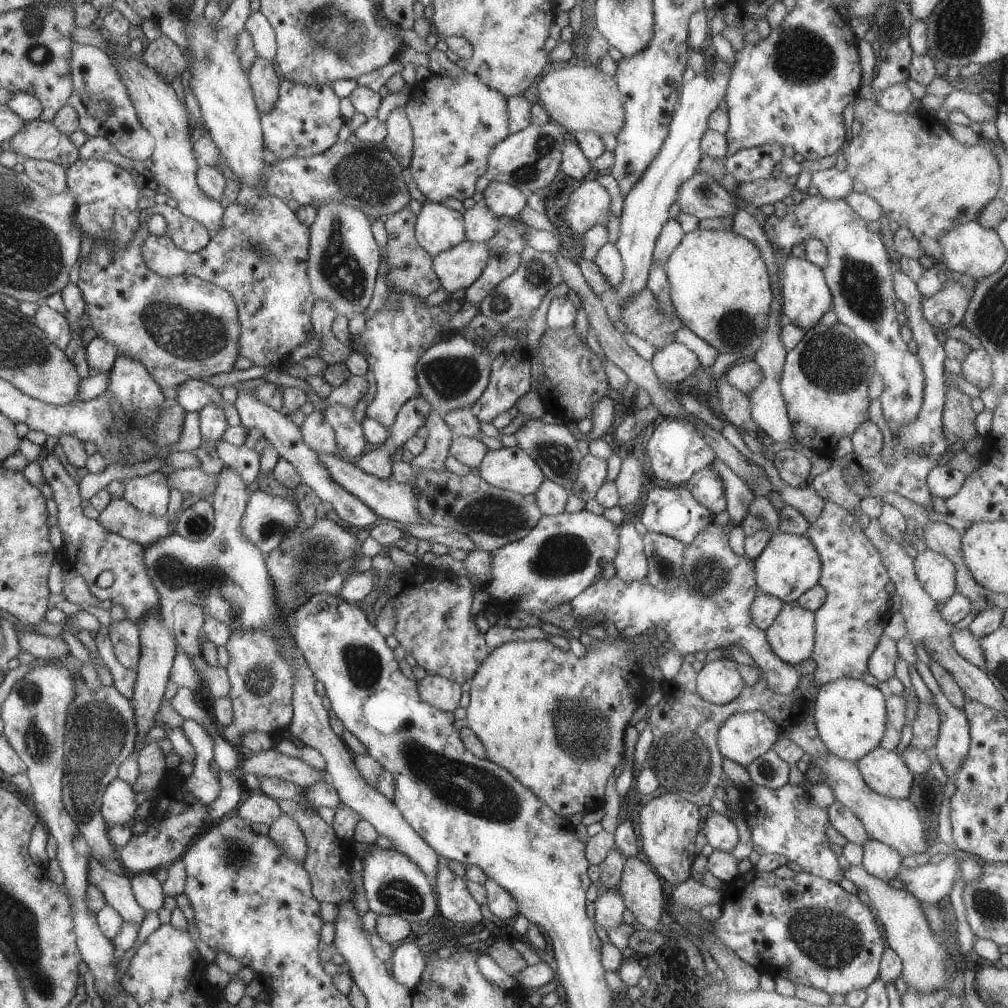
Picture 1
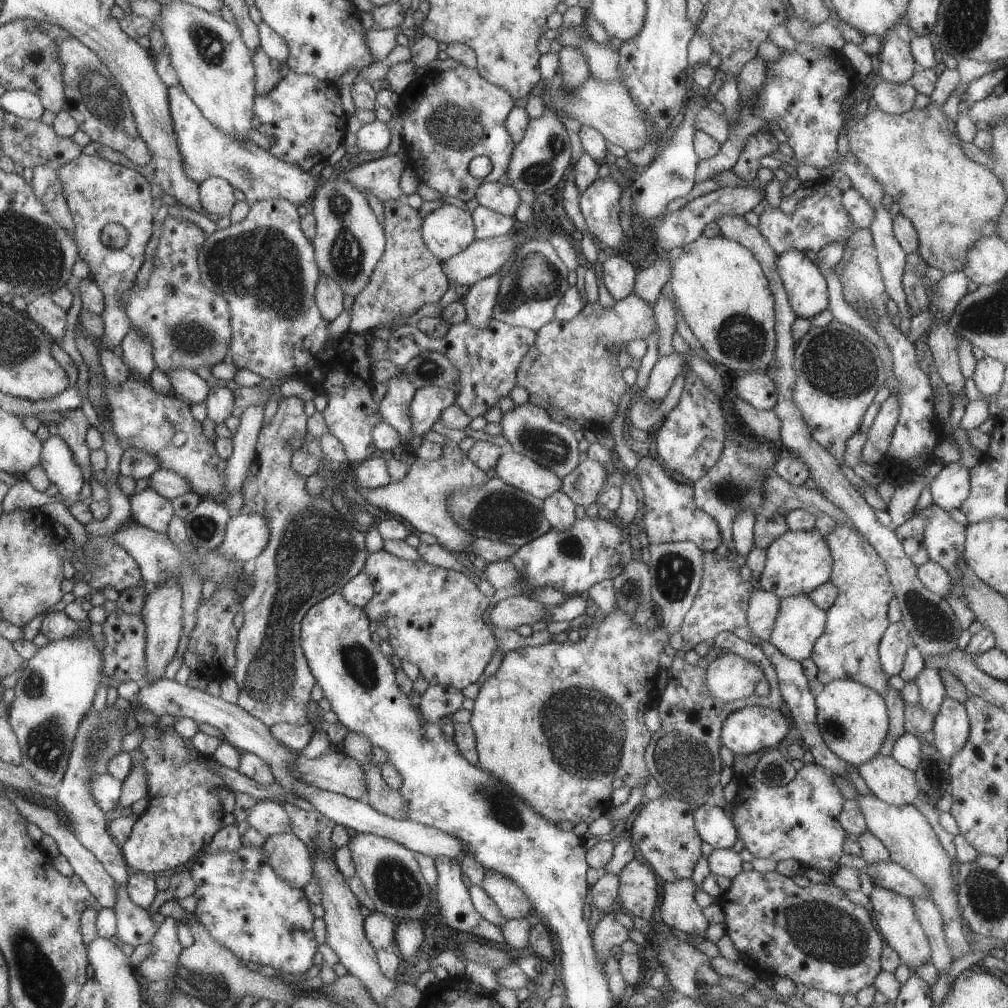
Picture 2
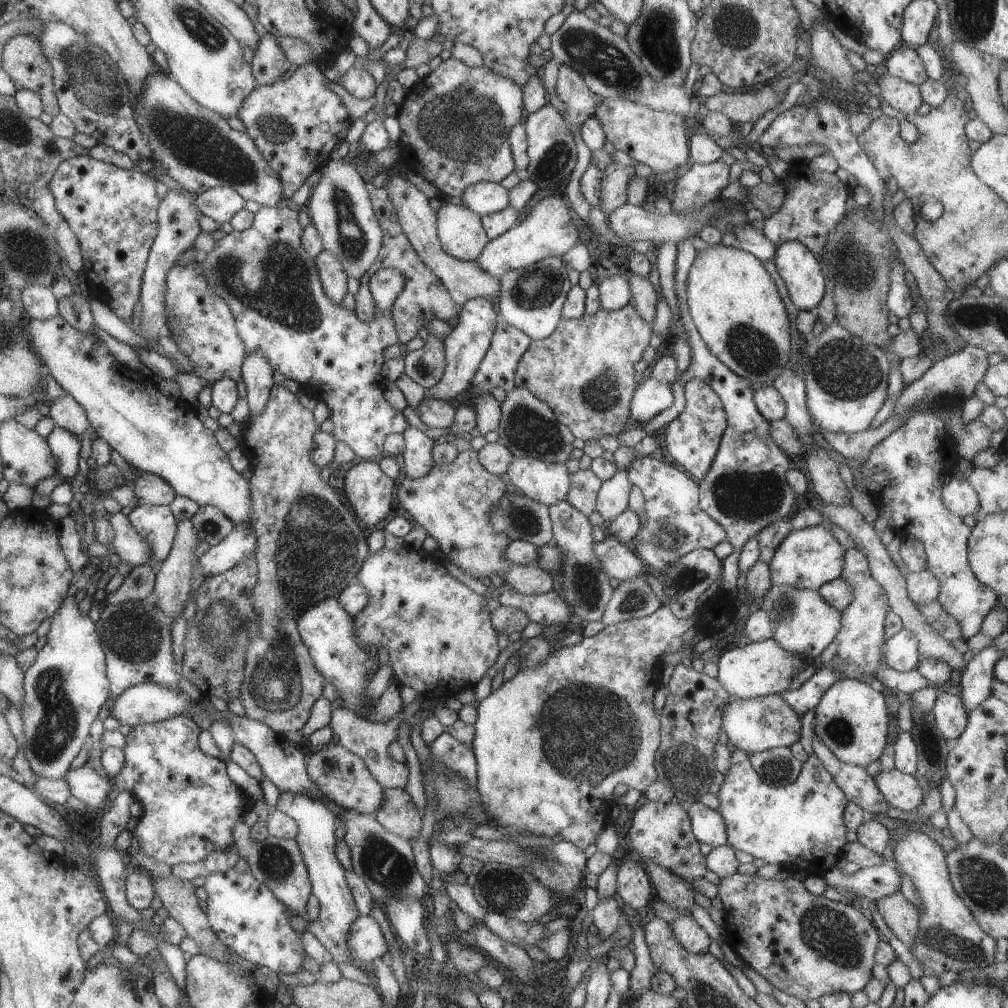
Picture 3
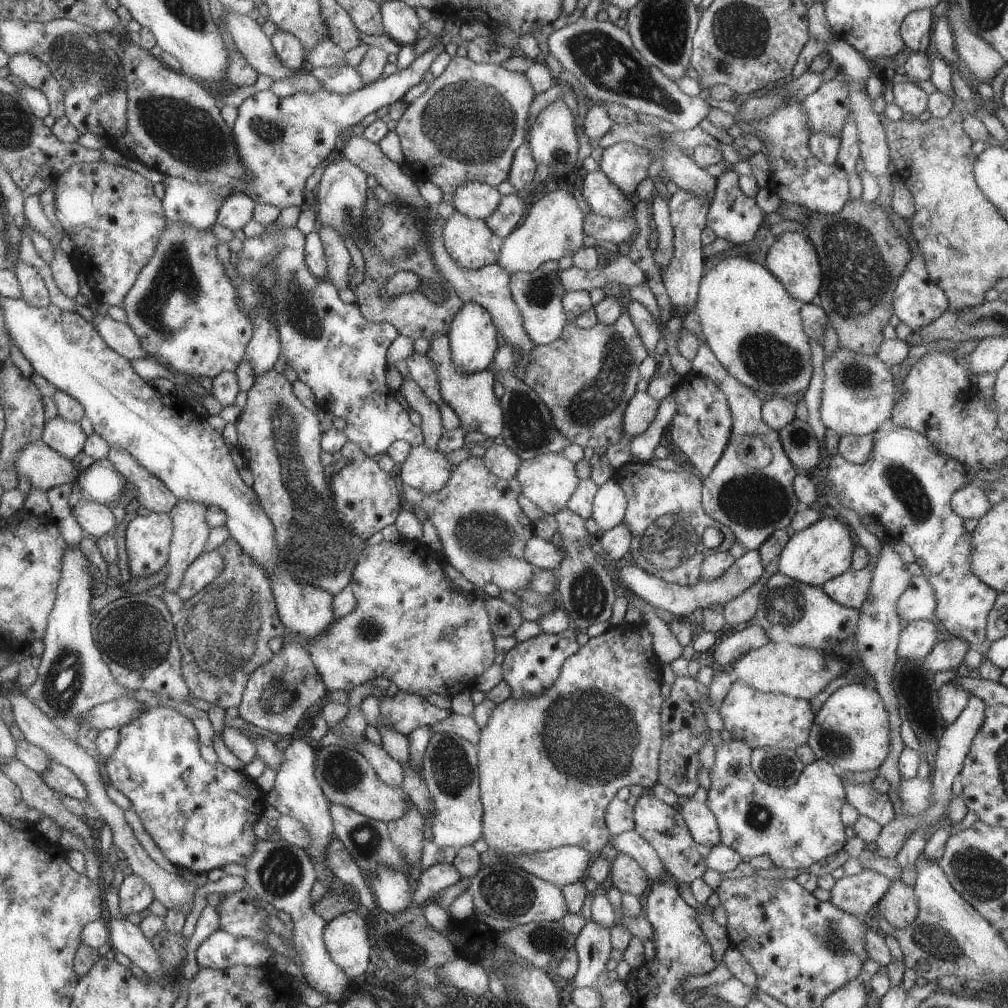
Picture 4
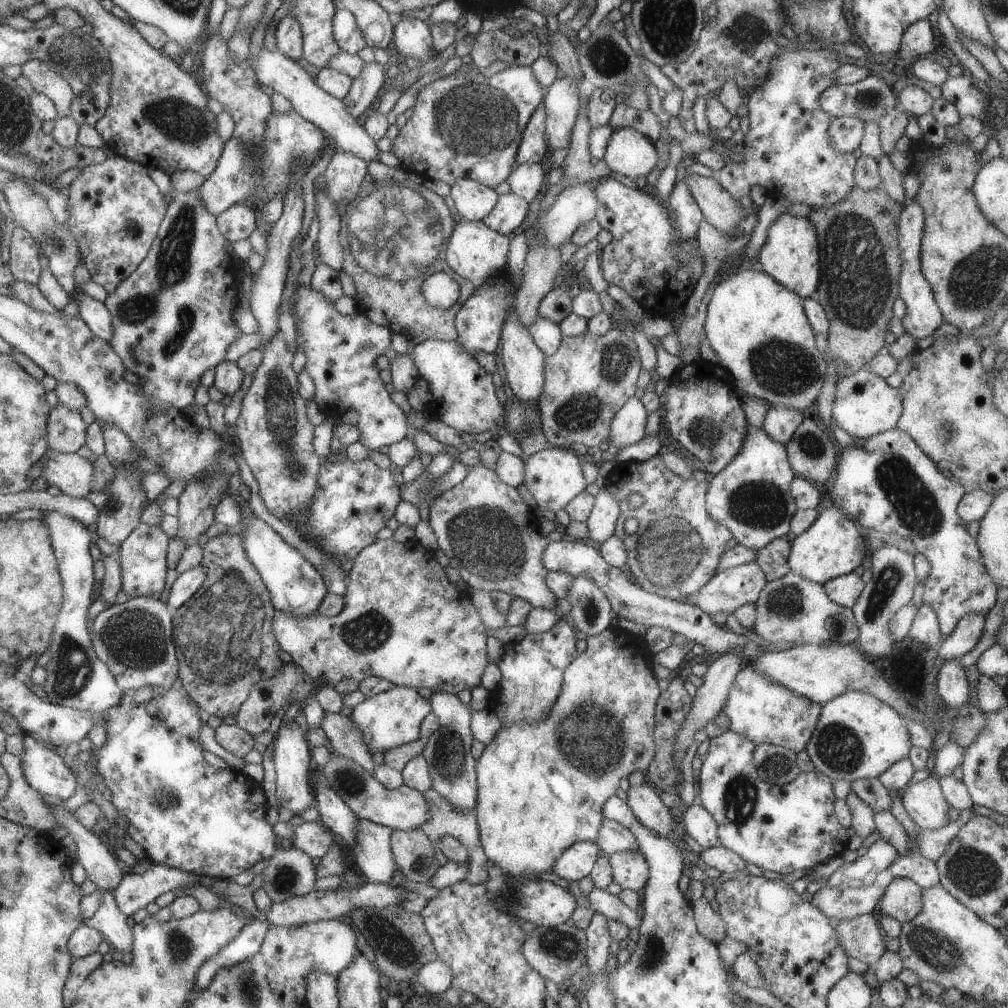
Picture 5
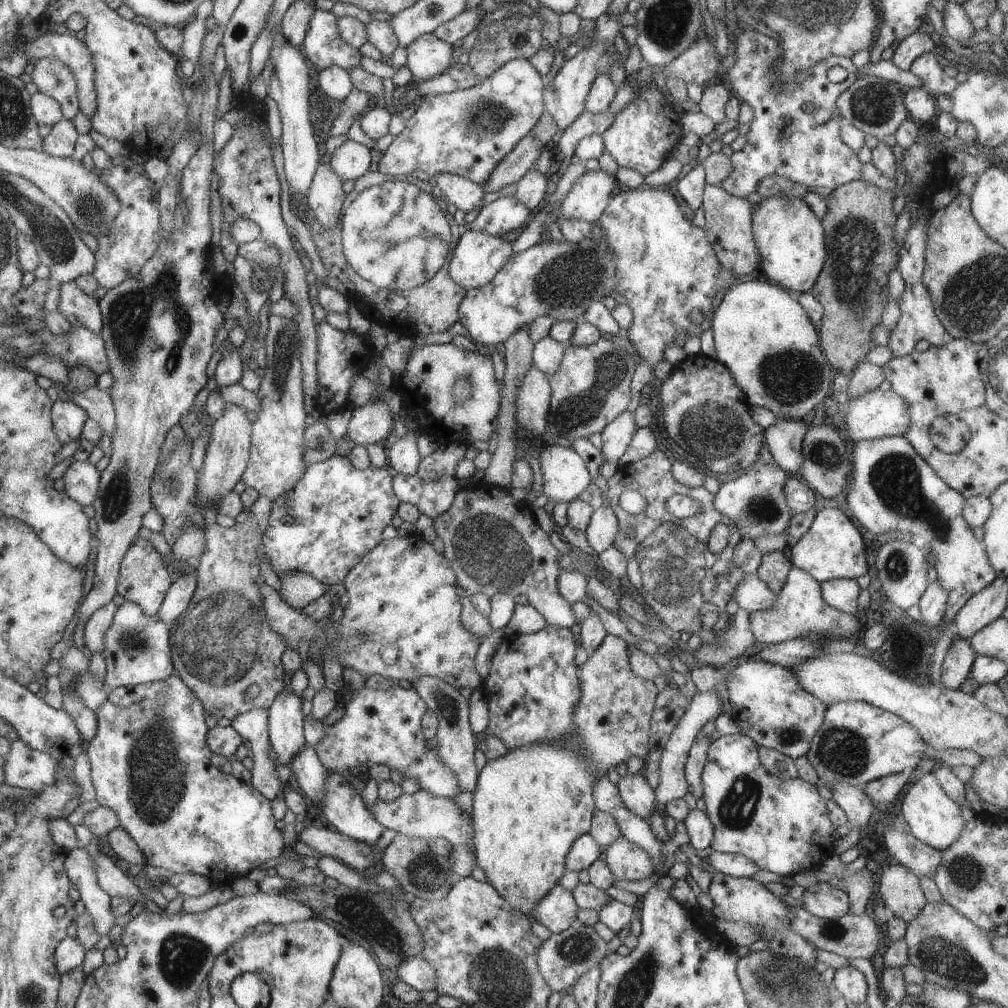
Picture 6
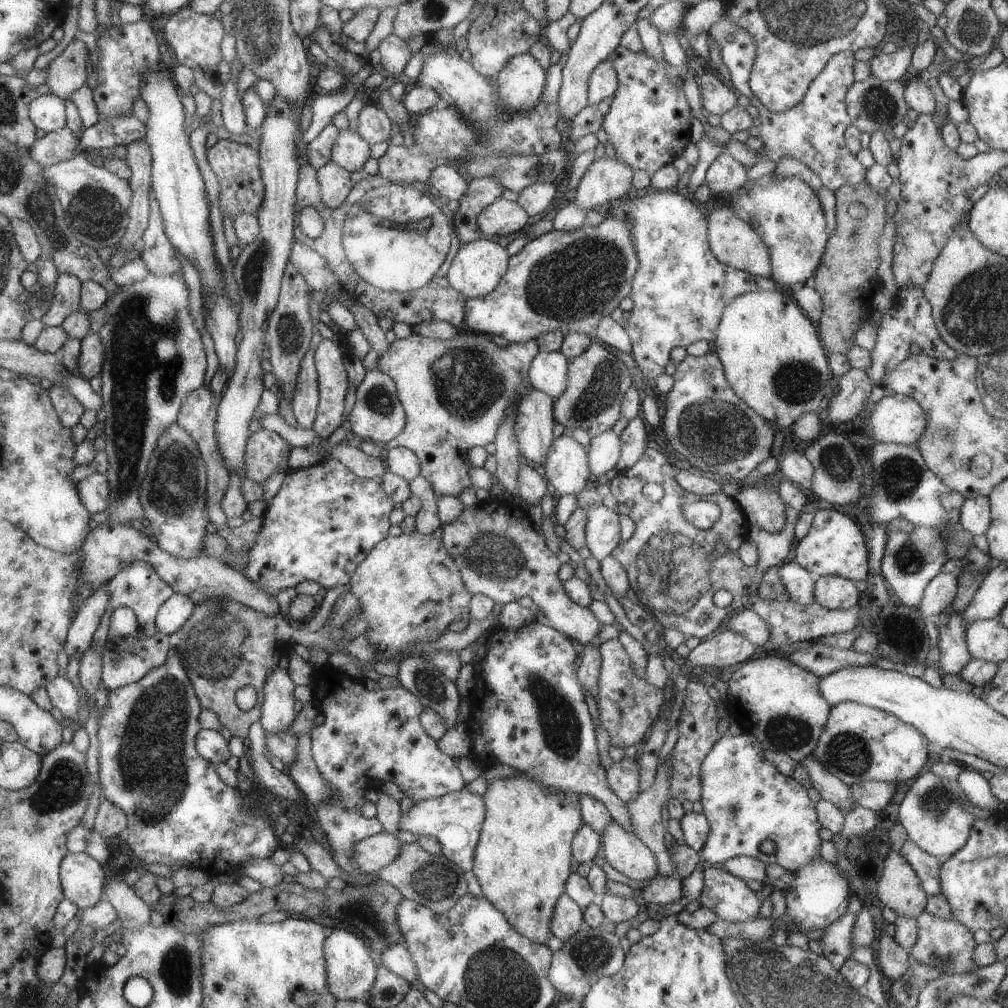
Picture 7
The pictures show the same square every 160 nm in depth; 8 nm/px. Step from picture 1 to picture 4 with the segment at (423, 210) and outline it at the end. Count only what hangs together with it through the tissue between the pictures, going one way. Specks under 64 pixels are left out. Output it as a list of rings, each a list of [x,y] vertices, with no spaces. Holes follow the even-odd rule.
[[[455,211],[442,228],[442,239],[447,254],[459,268],[476,271],[482,266],[494,265],[498,259],[498,252],[503,238],[493,234],[493,231],[481,219],[472,219]]]

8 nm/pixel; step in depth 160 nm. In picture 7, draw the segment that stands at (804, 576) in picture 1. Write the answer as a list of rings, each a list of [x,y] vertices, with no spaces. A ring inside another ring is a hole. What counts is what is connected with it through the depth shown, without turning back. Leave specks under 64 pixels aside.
[[[830,508],[814,512],[807,534],[797,542],[793,550],[792,560],[815,579],[825,575],[837,575],[856,581],[865,580],[868,575],[868,550],[862,530],[859,530],[859,526],[847,514]]]

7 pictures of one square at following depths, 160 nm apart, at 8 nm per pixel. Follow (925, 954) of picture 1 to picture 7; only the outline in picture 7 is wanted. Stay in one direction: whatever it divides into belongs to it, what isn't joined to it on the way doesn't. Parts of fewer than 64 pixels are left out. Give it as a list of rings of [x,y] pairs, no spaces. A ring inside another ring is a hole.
[[[894,846],[886,853],[884,869],[879,874],[879,877],[879,880],[876,882],[876,893],[883,907],[887,906],[897,915],[904,917],[918,917],[924,911],[927,898],[925,891],[915,871],[906,861],[906,858],[903,858],[898,847]]]

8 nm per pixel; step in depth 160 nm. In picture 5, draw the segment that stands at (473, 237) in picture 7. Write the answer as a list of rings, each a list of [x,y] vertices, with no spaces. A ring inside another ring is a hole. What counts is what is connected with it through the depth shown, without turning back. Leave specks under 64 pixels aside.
[[[541,102],[531,113],[525,128],[523,129],[519,146],[515,155],[513,168],[523,163],[541,163],[541,158],[547,154],[548,144],[545,136],[545,109]]]

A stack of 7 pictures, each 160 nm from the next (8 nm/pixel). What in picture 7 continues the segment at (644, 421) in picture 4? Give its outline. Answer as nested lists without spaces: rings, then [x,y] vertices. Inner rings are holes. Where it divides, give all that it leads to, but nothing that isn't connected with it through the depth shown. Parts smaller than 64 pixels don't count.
[[[611,430],[590,437],[587,446],[588,467],[591,478],[596,479],[615,466],[620,455],[619,436]]]

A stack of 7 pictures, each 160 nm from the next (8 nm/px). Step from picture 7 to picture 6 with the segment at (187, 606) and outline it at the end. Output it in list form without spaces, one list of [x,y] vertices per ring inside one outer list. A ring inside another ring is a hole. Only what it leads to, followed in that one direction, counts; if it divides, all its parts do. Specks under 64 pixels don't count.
[[[181,574],[173,581],[163,597],[159,610],[156,612],[159,620],[172,625],[179,614],[185,612],[189,600],[196,587],[196,577],[193,574]]]

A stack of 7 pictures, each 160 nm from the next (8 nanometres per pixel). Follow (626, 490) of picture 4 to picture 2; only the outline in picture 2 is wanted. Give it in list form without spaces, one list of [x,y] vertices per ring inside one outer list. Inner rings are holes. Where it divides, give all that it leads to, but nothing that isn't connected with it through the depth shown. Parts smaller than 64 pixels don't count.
[[[639,454],[634,470],[639,486],[643,491],[643,508],[645,512],[642,525],[649,543],[676,543],[691,541],[702,552],[714,552],[722,542],[717,523],[707,513],[704,513],[695,503],[691,486],[676,482],[669,476],[669,471],[663,468],[657,459]]]

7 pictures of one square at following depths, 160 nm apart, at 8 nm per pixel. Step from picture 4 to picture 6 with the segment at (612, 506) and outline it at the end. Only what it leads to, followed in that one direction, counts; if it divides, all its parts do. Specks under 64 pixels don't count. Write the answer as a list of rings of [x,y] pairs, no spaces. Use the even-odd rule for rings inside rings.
[[[608,505],[607,507],[596,508],[591,513],[584,534],[588,544],[598,555],[614,543],[617,531],[617,517]]]

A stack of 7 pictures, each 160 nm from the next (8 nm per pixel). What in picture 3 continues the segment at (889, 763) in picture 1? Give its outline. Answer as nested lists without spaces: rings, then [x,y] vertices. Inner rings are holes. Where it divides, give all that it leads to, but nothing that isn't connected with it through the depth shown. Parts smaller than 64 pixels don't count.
[[[897,769],[879,771],[875,777],[877,788],[891,808],[909,812],[921,802],[921,788],[913,775],[906,775]]]

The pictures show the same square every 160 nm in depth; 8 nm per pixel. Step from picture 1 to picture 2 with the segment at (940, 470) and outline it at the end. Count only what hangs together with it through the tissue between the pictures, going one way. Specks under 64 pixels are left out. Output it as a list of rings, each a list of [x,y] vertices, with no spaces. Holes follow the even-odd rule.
[[[959,461],[943,466],[930,485],[932,502],[946,511],[959,509],[969,493],[968,468]]]

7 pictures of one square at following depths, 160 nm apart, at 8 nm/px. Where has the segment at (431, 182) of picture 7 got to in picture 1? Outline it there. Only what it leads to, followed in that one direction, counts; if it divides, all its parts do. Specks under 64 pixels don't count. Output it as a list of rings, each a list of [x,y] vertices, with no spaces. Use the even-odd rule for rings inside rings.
[[[489,180],[481,191],[483,203],[496,217],[515,219],[526,205],[527,194],[510,184]]]

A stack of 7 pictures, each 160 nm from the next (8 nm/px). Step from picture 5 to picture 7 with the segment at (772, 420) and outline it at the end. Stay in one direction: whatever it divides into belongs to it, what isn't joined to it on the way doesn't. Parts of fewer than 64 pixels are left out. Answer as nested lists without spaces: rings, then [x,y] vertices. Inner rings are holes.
[[[787,450],[776,458],[779,472],[783,478],[794,482],[799,488],[812,492],[813,467],[807,457],[795,451]]]

